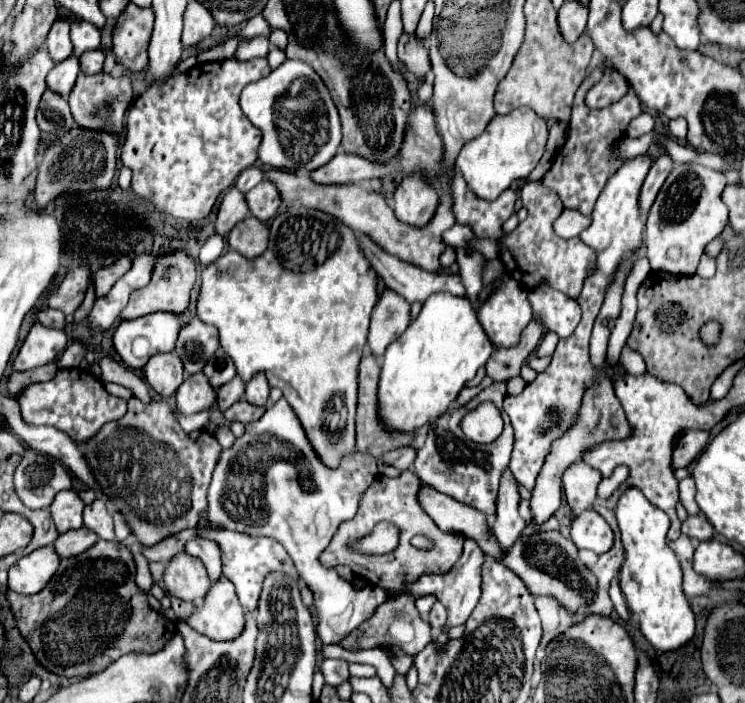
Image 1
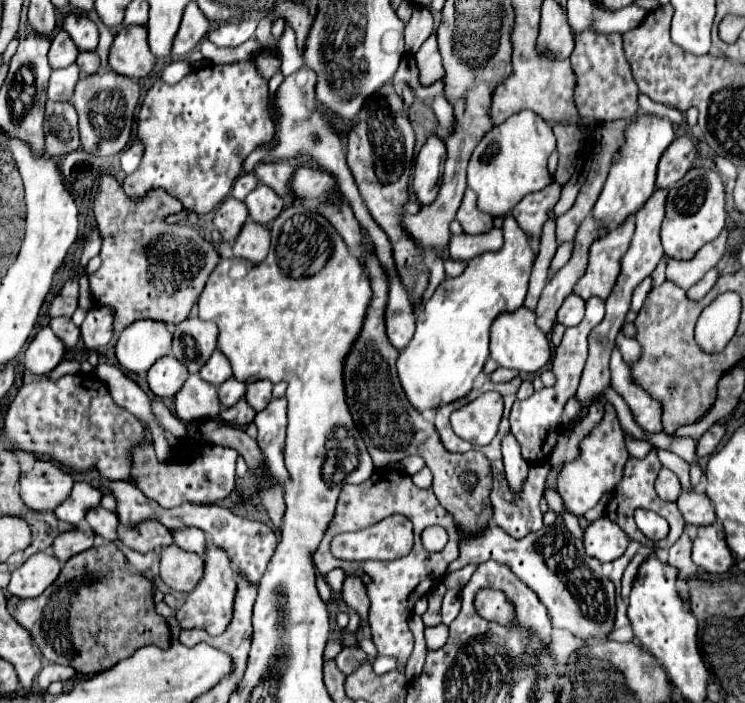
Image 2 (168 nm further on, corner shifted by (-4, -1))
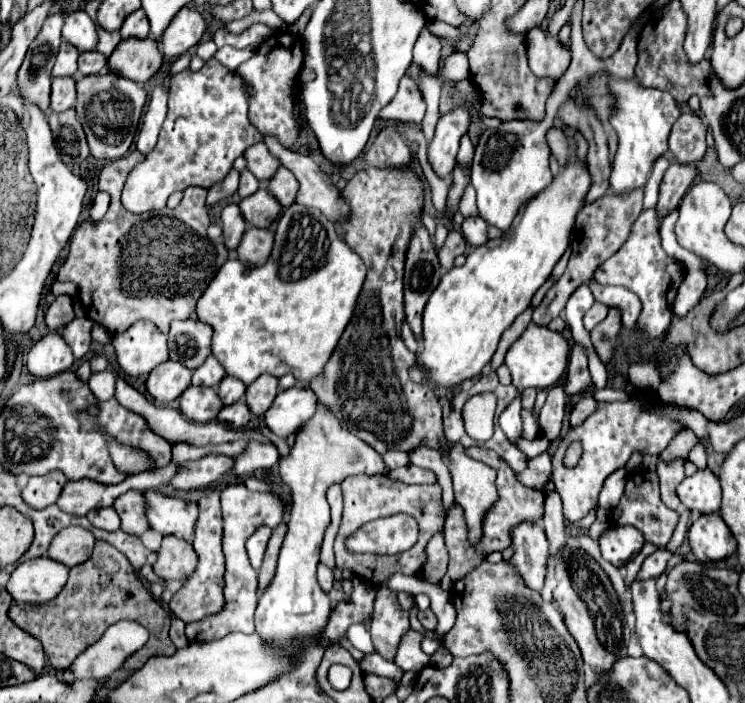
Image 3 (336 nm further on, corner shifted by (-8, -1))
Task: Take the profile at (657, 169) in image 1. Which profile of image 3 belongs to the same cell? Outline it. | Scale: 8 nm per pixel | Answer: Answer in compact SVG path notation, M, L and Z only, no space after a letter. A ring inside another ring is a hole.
M682 113L670 133L670 151L678 163L698 163L706 153L708 125L698 113Z

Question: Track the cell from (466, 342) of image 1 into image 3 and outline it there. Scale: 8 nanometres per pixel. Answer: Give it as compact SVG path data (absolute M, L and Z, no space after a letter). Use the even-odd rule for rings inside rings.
M568 131L570 141L570 157L562 171L552 179L552 183L540 191L540 195L532 197L520 207L520 213L514 217L510 229L502 233L502 237L488 241L482 247L476 247L468 253L466 263L462 267L450 269L430 295L426 309L424 309L424 339L422 339L422 353L418 355L418 365L410 369L410 377L414 381L422 381L422 375L426 373L436 385L454 389L462 385L468 379L474 379L482 373L484 365L490 363L500 335L512 325L512 321L530 305L532 295L544 285L544 281L550 277L554 265L560 261L564 251L570 245L572 229L578 211L584 205L584 199L588 195L588 189L592 185L592 175L588 171L588 165L576 157L576 143L574 135Z

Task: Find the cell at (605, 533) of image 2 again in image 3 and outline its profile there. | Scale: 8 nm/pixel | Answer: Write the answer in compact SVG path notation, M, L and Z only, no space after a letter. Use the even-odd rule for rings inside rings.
M612 527L600 537L600 551L606 561L624 567L644 545L644 537L636 527Z

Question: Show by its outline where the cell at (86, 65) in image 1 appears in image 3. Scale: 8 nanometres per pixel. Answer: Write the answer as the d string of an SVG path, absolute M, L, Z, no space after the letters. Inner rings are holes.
M84 51L78 57L78 71L82 75L92 75L92 73L100 73L104 67L108 65L108 59L100 53L100 51Z

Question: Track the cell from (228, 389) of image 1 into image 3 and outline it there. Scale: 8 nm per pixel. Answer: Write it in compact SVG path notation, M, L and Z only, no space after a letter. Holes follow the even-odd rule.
M226 375L218 385L218 397L222 399L224 405L236 403L238 399L244 397L244 393L246 393L246 385L240 379L230 377L230 375Z

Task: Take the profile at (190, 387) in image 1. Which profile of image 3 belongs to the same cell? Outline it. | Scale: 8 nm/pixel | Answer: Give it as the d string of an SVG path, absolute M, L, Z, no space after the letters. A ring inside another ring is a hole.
M188 387L180 395L180 411L194 423L210 423L224 405L212 387Z

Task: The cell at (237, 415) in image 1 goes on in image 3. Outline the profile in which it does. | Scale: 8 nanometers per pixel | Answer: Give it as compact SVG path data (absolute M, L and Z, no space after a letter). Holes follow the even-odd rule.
M240 399L240 401L236 401L236 403L228 405L228 407L224 407L224 409L218 413L218 421L220 421L222 425L230 427L230 429L240 429L240 427L244 427L244 425L250 421L250 417L252 417L252 413L248 411L248 405L246 405L244 399Z

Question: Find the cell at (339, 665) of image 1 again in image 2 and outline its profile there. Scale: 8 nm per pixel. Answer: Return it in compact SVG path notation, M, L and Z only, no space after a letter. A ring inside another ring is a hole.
M346 647L346 649L342 649L338 655L336 655L336 667L340 667L340 671L344 673L344 675L350 675L360 663L362 663L362 659L364 659L364 651L362 649L354 649L354 647Z

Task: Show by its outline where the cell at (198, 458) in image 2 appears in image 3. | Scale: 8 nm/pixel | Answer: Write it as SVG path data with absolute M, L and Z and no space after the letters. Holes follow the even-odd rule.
M250 441L250 447L244 455L236 457L236 467L232 475L250 475L256 469L270 469L272 465L278 463L278 447L276 443L260 443L260 441Z

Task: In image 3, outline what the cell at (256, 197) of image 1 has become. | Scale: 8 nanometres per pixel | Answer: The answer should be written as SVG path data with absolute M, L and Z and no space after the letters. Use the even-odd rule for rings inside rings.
M258 189L254 195L238 203L244 221L252 227L268 227L280 213L280 203L266 191Z

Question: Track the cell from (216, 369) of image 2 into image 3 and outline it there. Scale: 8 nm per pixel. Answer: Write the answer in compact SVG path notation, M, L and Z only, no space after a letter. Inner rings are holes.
M208 357L196 371L192 371L192 385L206 385L206 387L216 387L222 377L224 377L224 369L220 367L216 357Z

